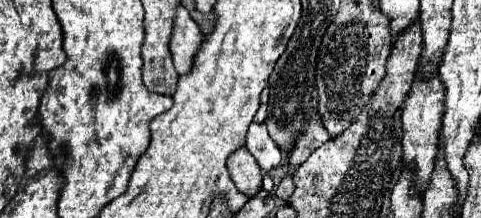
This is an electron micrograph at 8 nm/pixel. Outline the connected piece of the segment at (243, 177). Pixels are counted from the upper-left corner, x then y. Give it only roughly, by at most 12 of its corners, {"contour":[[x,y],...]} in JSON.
{"contour":[[245,147],[231,153],[227,169],[243,195],[261,189],[261,169]]}

